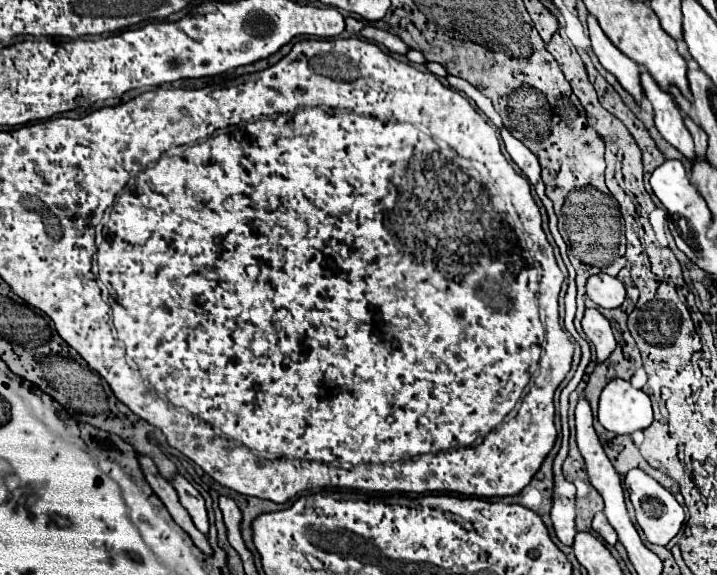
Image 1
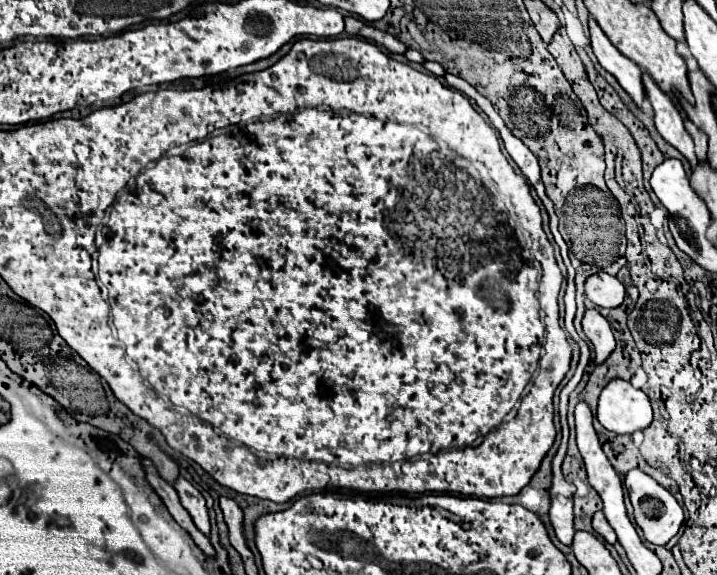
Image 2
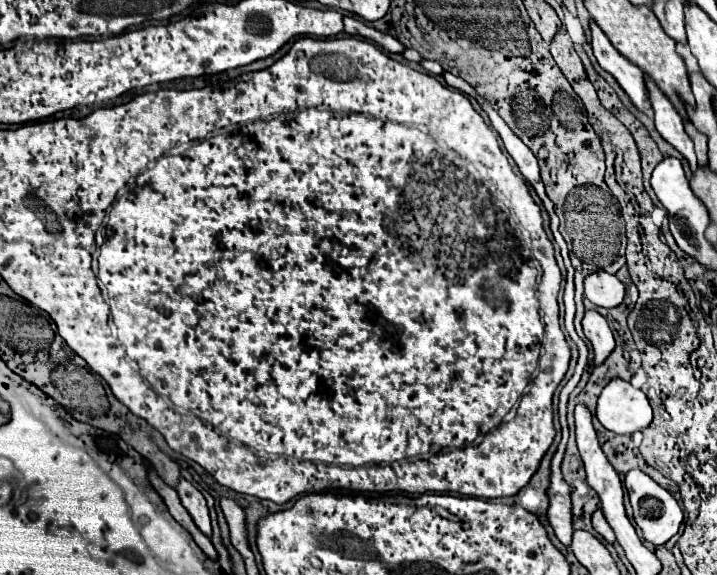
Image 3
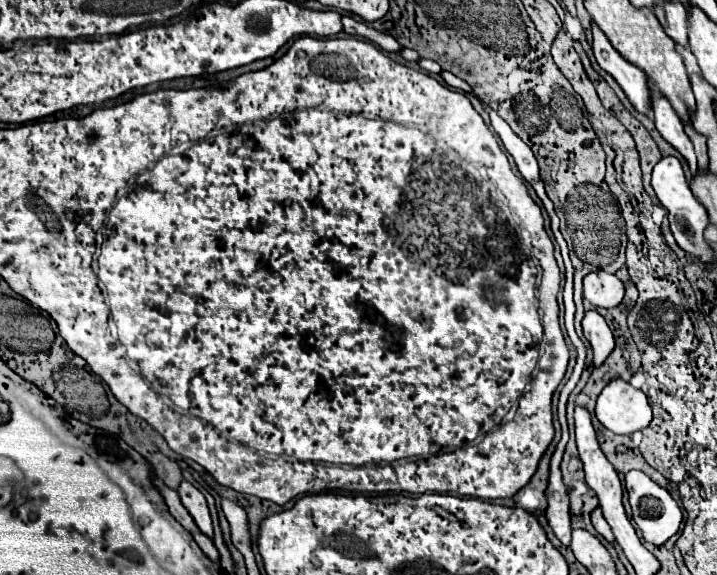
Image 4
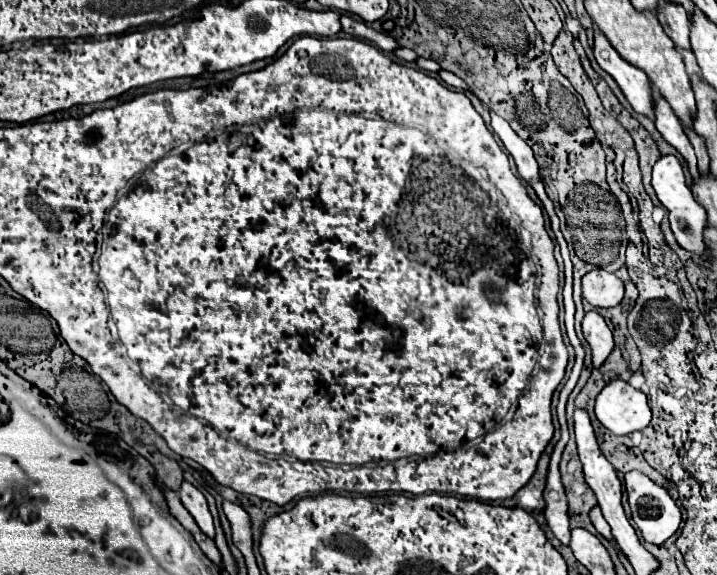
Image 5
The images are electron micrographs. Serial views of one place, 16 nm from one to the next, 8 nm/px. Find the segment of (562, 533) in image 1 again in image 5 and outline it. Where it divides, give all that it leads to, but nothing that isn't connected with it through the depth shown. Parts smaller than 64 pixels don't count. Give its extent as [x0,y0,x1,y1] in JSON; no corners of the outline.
[544,468,570,542]

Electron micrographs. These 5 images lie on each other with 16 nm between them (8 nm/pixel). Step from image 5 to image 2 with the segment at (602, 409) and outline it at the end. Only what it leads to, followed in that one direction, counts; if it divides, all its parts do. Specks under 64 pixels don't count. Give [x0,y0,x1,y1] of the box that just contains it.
[596,378,650,434]

